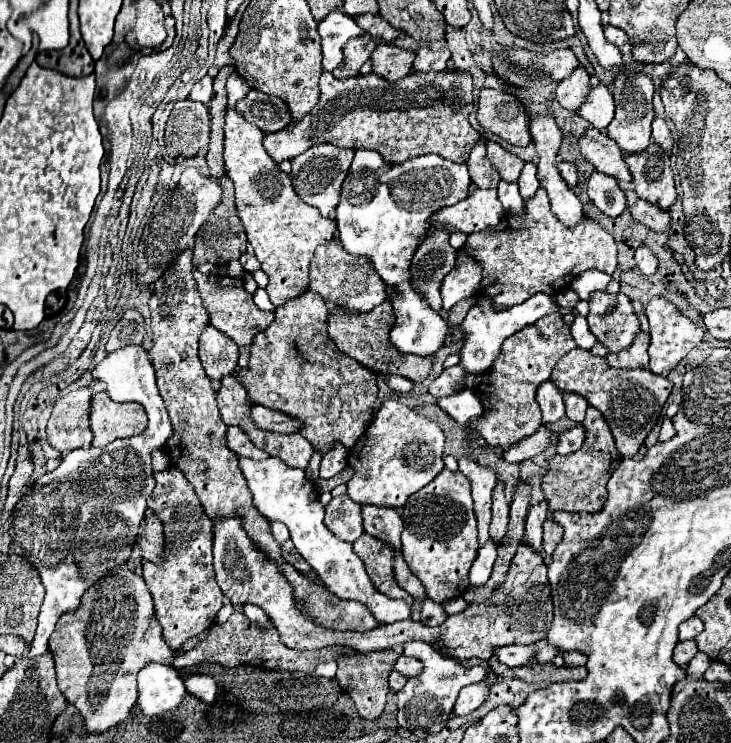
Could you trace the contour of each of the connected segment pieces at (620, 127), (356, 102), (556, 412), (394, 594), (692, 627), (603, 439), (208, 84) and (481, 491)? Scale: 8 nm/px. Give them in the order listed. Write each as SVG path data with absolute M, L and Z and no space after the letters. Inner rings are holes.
M620 71L614 83L614 101L616 101L616 115L614 121L608 125L608 135L618 143L618 147L624 153L642 153L650 145L650 125L654 121L654 109L652 109L652 95L654 85L652 79L644 73L634 71Z
M324 71L320 77L318 105L302 119L302 123L266 135L264 149L276 163L298 157L318 143L332 143L354 151L374 149L388 163L404 163L406 159L426 153L466 163L470 147L480 139L480 133L468 123L470 111L472 77L468 73L410 73L400 81L388 83L374 73L336 79L332 73Z
M546 381L540 385L536 393L536 400L542 409L542 421L544 423L554 423L554 421L564 417L562 393L552 381Z
M362 533L362 537L354 541L354 551L366 565L368 577L380 593L388 593L388 597L392 599L402 599L410 607L414 605L414 597L408 595L404 589L400 589L400 585L394 579L396 551L386 541L380 541L374 535Z
M690 617L680 625L680 639L694 639L704 629L702 621L698 617Z
M588 407L586 419L582 421L582 425L586 429L586 443L582 445L582 449L572 455L566 455L566 457L552 459L550 471L542 479L542 489L548 499L550 511L562 509L562 511L592 513L592 511L600 511L608 497L606 481L610 479L612 471L618 467L618 463L614 463L618 459L618 451L614 447L614 437L610 433L610 427L606 425L602 413L598 413L598 409L594 409L594 407Z
M206 75L204 79L194 83L194 87L190 91L190 99L192 101L200 101L204 105L210 103L210 99L212 99L212 77L210 75Z
M470 459L458 461L460 471L468 477L472 485L472 499L474 499L474 513L478 521L478 543L480 547L490 539L488 525L490 525L490 513L492 513L492 491L496 487L496 473L490 467L482 467Z

